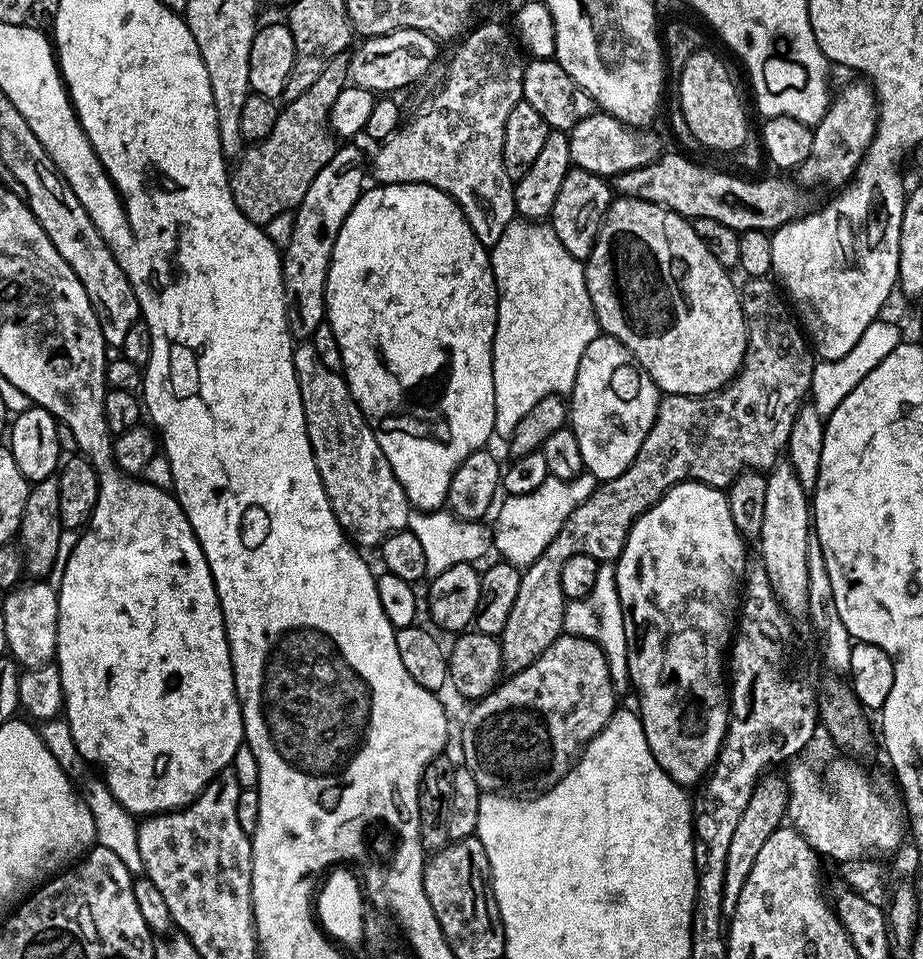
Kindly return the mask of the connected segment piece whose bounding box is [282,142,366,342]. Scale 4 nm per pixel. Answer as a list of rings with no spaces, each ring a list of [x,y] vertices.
[[[348,142],[345,146],[337,147],[334,158],[318,170],[314,182],[310,182],[310,190],[306,190],[306,198],[294,209],[294,238],[290,238],[290,246],[282,250],[282,263],[284,265],[284,295],[288,302],[288,331],[297,341],[307,341],[318,330],[320,324],[326,320],[326,293],[328,291],[328,267],[332,265],[332,251],[334,242],[338,238],[338,230],[342,230],[342,222],[354,210],[364,184],[366,176],[366,156],[360,148],[355,148],[355,143]]]

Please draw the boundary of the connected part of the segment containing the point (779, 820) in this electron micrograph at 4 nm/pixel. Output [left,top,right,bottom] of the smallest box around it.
[722,775,788,918]

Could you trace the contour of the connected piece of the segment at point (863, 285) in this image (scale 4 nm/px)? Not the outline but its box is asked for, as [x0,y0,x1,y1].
[771,176,906,361]

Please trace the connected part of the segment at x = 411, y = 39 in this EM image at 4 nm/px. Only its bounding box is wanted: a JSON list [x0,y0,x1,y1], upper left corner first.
[348,28,438,94]

